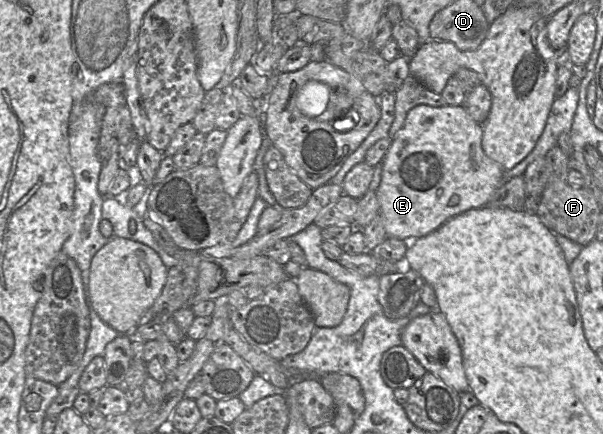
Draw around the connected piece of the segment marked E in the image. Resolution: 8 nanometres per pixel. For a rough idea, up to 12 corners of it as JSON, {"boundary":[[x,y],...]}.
{"boundary":[[417,105],[383,159],[387,237],[492,201],[505,170],[462,105]]}

